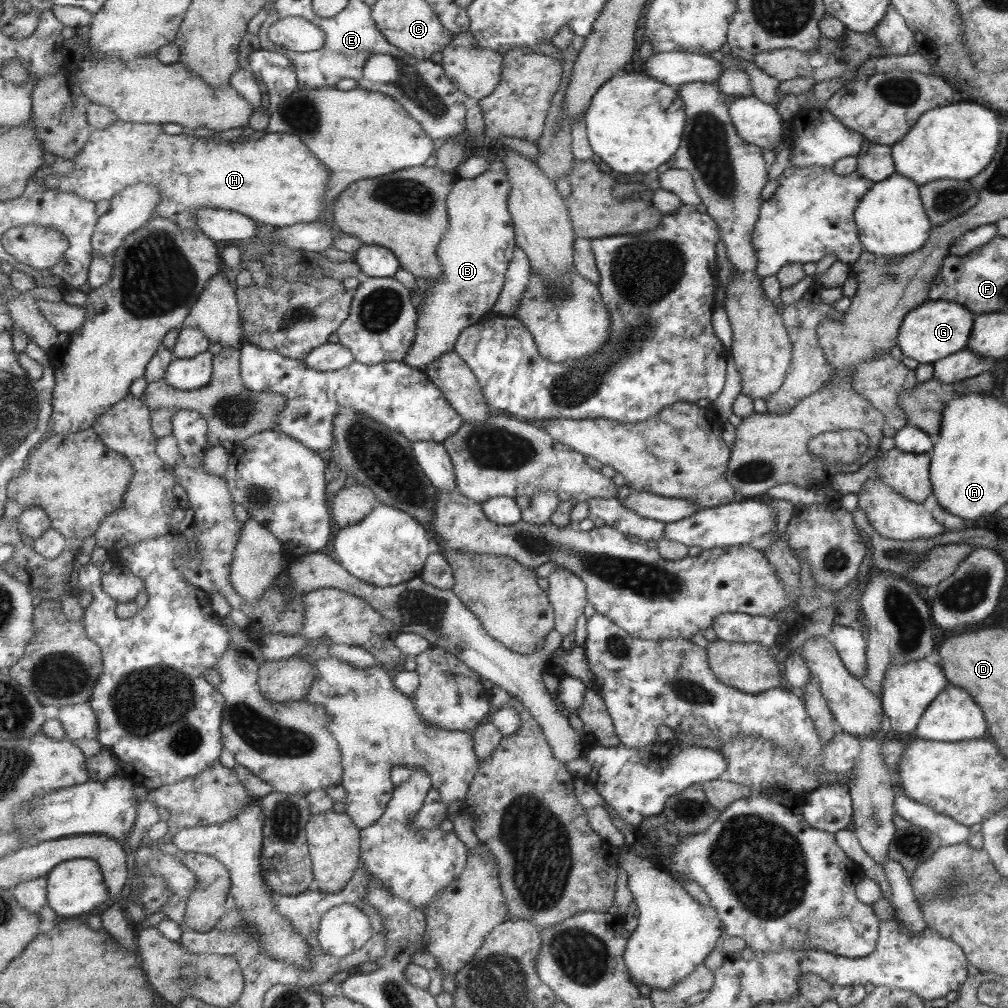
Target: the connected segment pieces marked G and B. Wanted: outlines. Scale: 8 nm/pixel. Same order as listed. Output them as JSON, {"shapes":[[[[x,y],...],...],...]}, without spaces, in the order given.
{"shapes":[[[[927,300],[903,317],[897,344],[903,356],[915,360],[918,364],[931,364],[963,350],[967,346],[973,326],[974,315],[966,307],[953,302]]],[[[494,167],[493,170],[487,170],[483,174],[476,176],[475,178],[457,179],[453,188],[450,190],[449,196],[446,198],[446,209],[449,211],[449,228],[442,236],[442,240],[439,241],[437,248],[437,255],[439,262],[442,265],[442,275],[440,280],[430,284],[429,288],[425,289],[425,296],[420,301],[420,313],[418,314],[418,329],[417,338],[413,348],[407,353],[404,362],[413,368],[418,368],[422,371],[431,361],[437,360],[439,356],[442,356],[445,352],[453,350],[454,342],[458,338],[458,334],[462,332],[466,326],[474,325],[484,313],[490,312],[491,308],[495,305],[498,298],[502,294],[503,286],[505,284],[506,270],[510,264],[510,260],[514,257],[514,227],[513,219],[509,213],[509,194],[510,194],[510,182],[507,178],[506,172],[501,167]]]]}

